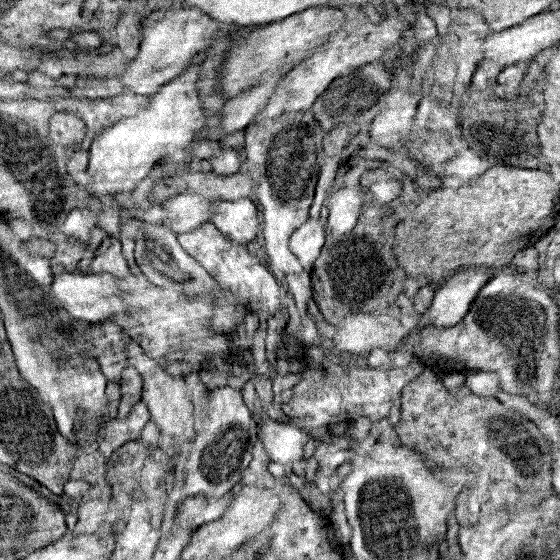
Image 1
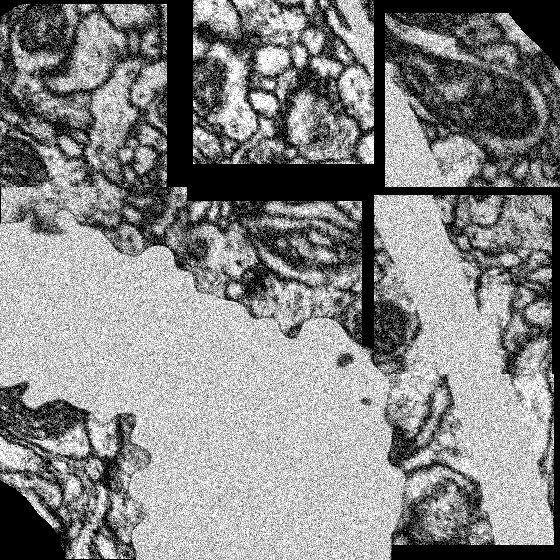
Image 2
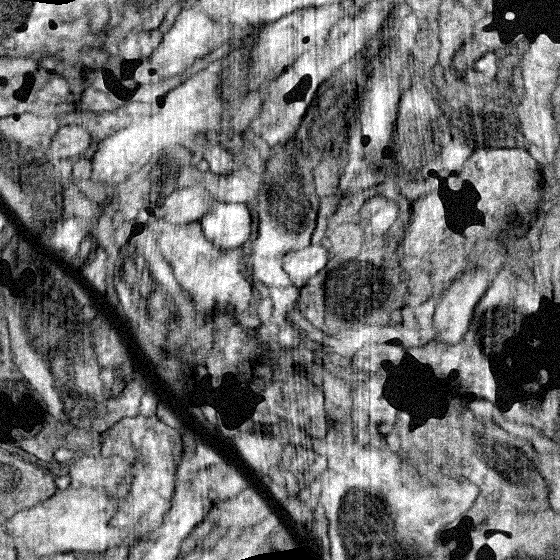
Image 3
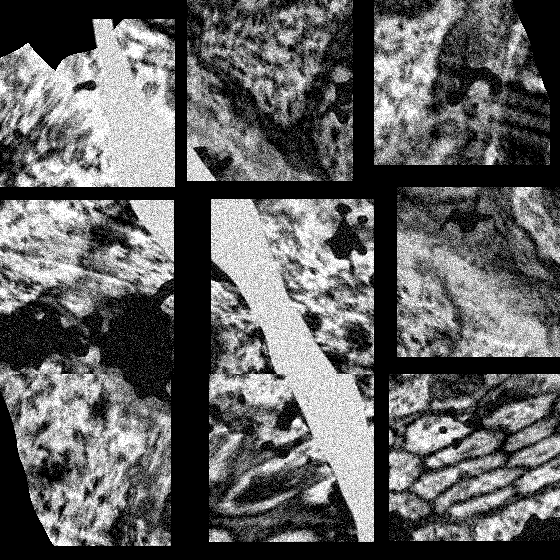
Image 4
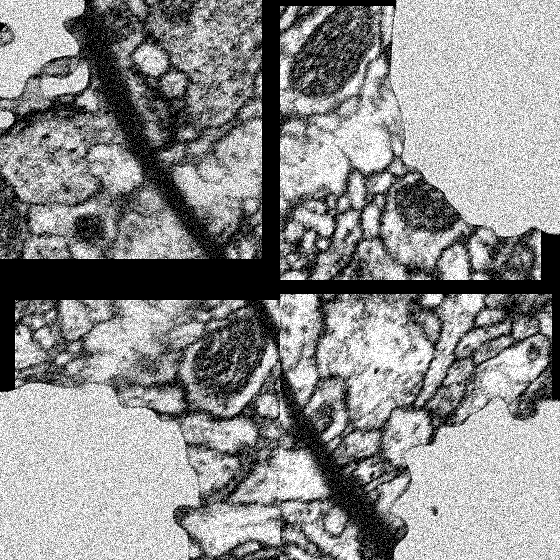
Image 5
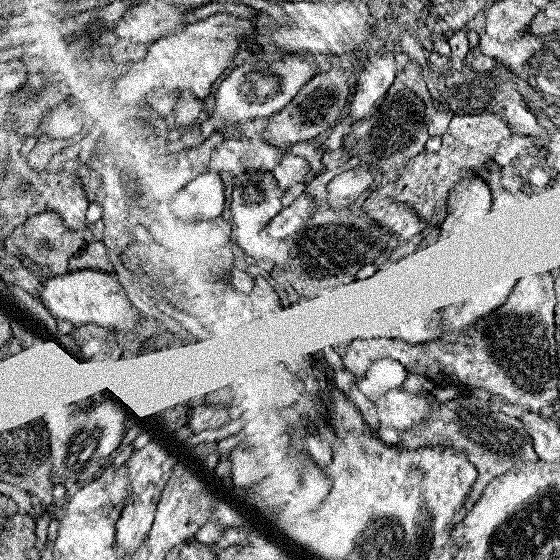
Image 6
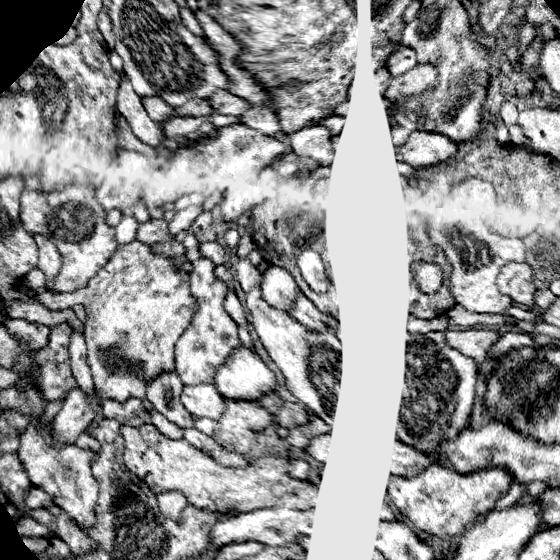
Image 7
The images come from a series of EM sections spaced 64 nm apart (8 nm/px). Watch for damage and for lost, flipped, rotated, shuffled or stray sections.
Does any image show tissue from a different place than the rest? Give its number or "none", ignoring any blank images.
4

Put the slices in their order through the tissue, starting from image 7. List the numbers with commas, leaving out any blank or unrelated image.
7, 5, 1, 3, 2, 6

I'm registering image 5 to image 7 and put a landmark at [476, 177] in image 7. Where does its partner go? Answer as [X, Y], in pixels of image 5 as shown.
[110, 136]

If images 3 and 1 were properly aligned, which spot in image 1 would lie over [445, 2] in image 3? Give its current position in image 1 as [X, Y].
[465, 16]

